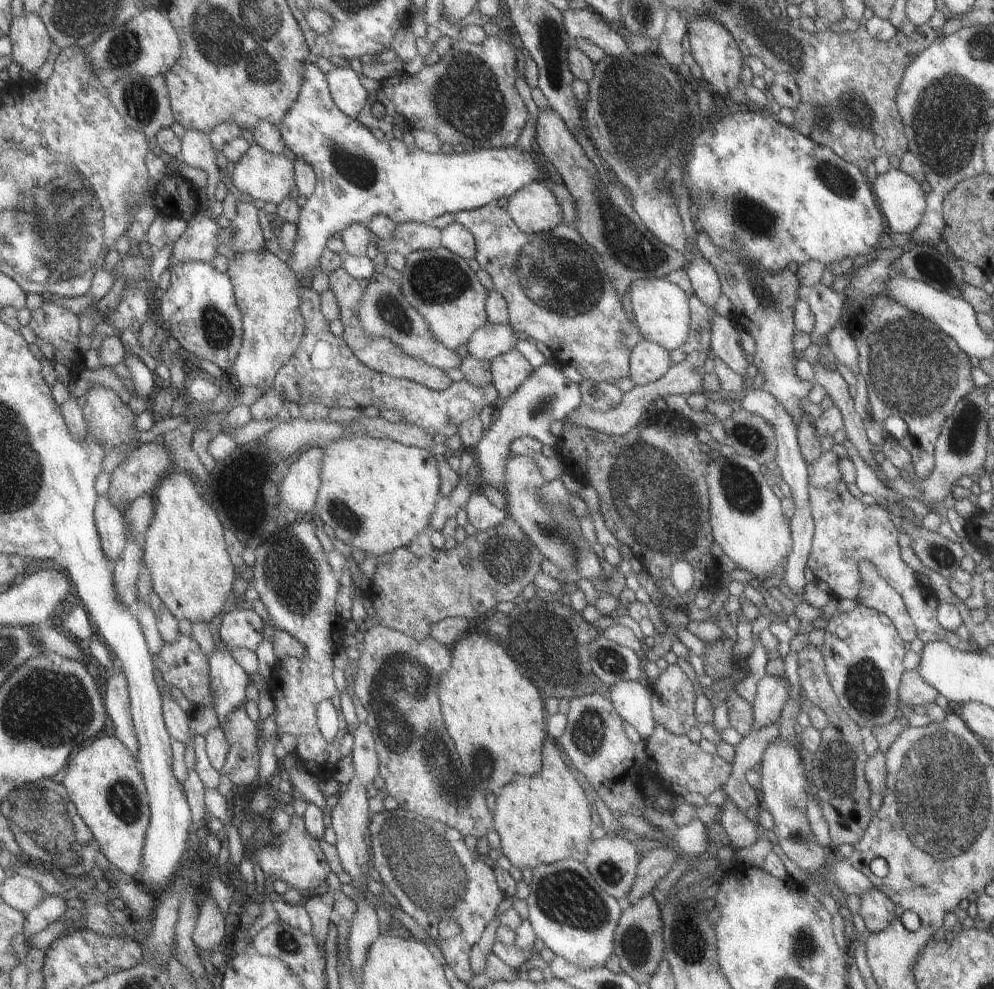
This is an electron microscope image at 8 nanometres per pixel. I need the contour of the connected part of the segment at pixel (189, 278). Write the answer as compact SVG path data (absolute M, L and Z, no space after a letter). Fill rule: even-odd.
M186 260L168 269L172 275L171 284L170 288L160 295L160 312L169 327L170 336L180 342L184 353L190 352L196 357L208 359L224 372L231 373L245 343L245 316L238 304L237 290L232 278L228 273L217 270L212 262Z

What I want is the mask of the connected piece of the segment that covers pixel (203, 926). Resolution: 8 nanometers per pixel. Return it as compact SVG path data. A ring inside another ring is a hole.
M211 894L200 903L200 916L194 938L197 948L208 952L216 951L226 938L226 917Z

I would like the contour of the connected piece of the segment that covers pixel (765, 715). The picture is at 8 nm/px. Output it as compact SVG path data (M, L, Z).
M764 674L758 682L756 698L752 702L753 730L760 730L781 718L784 706L790 698L790 680L786 674L775 676Z

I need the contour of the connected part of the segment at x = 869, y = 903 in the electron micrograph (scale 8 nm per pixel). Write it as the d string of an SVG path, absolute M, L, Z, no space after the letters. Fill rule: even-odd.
M875 887L870 888L868 892L864 892L861 899L862 902L860 902L859 915L862 917L862 919L864 919L868 933L878 933L884 931L896 916L894 904L892 904L890 899L888 899L880 890L877 890Z

